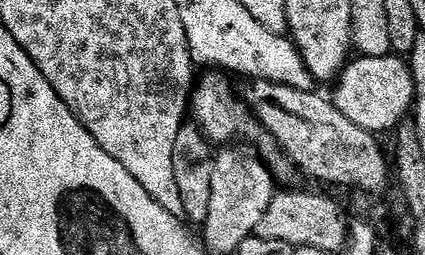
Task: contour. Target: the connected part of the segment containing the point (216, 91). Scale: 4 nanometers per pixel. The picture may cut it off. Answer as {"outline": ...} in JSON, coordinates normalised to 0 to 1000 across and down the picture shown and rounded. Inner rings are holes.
{"outline":[[[489,278],[482,286],[489,290],[473,318],[468,306],[447,384],[449,455],[456,463],[459,486],[468,490],[482,537],[508,576],[527,576],[546,557],[600,561],[621,631],[628,635],[631,659],[638,663],[647,706],[659,718],[685,714],[678,706],[692,686],[699,690],[701,678],[696,651],[668,612],[647,549],[633,533],[619,486],[607,471],[600,439],[567,384],[567,400],[555,384],[544,325],[534,318],[539,306],[518,278]],[[593,553],[605,553],[605,561]]]}

